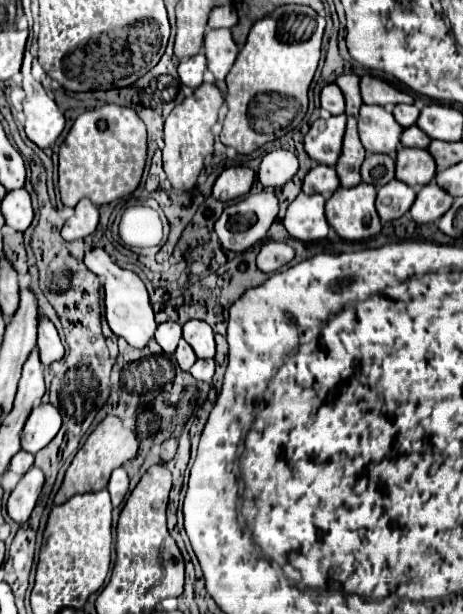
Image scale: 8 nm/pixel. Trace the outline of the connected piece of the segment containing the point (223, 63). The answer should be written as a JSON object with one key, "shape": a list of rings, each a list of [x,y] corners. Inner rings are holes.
{"shape":[[[208,29],[204,37],[204,53],[212,75],[218,81],[226,79],[238,55],[238,45],[234,43],[230,29]]]}

